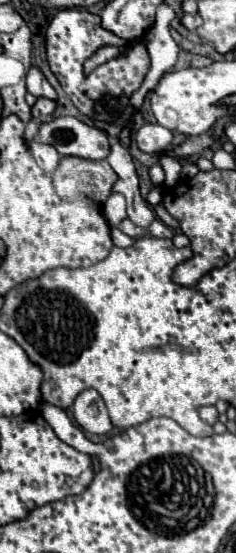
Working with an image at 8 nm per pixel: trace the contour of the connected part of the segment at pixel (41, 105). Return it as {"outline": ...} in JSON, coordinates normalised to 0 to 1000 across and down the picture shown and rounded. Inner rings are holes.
{"outline":[[[161,177],[153,188],[136,192],[136,210],[212,210],[229,199],[237,199],[237,184],[229,181]]]}

